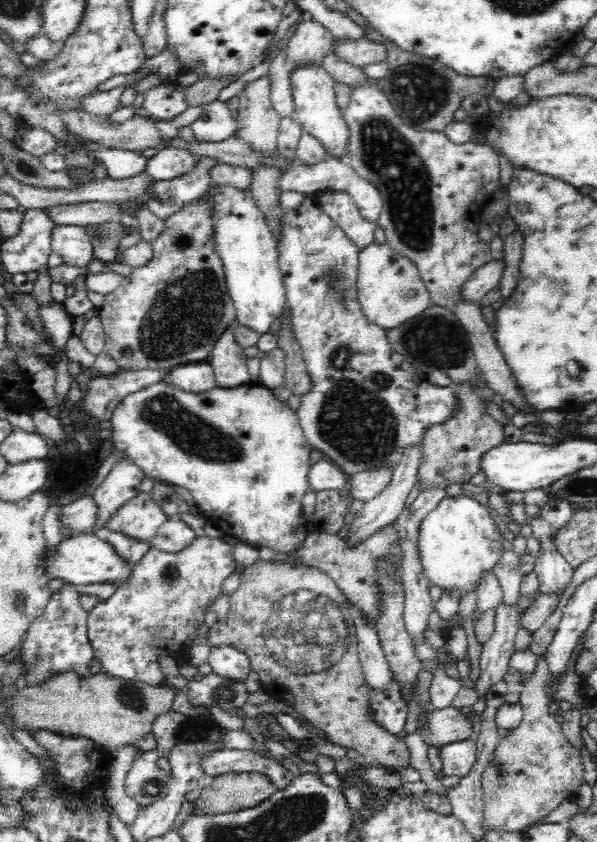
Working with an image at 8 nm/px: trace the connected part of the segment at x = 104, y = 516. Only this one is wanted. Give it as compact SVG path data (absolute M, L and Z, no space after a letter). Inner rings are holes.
M129 458L118 462L105 480L96 487L92 499L96 503L96 523L90 528L90 535L102 536L106 532L106 522L114 513L141 492L140 482L144 472Z

